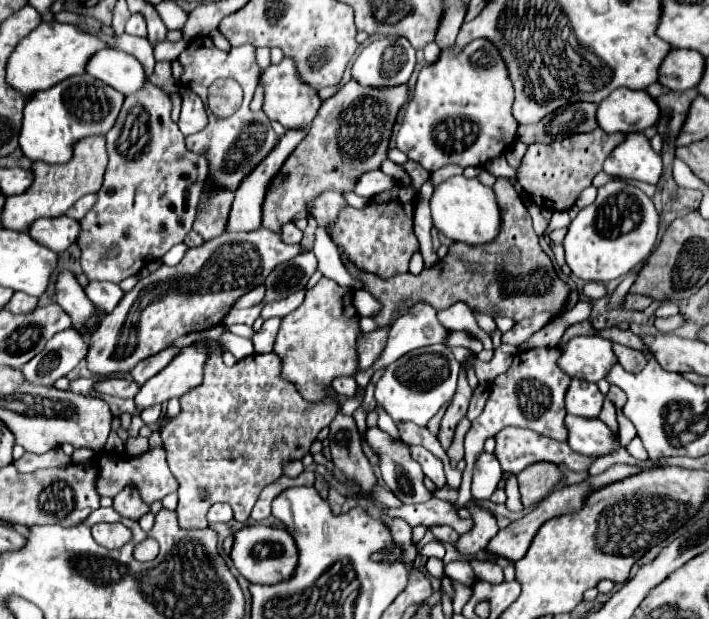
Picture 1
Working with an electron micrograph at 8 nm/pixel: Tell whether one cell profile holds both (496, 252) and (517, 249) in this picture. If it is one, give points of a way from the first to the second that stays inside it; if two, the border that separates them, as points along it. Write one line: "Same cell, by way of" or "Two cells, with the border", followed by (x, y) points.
Same cell, by way of (508, 256)

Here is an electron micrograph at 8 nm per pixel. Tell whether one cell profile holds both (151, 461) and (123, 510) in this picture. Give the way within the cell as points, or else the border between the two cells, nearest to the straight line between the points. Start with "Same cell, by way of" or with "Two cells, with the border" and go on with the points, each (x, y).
Two cells, with the border (113, 498), (117, 493), (126, 488), (127, 485), (135, 484), (136, 488), (139, 488), (143, 501), (150, 504)

